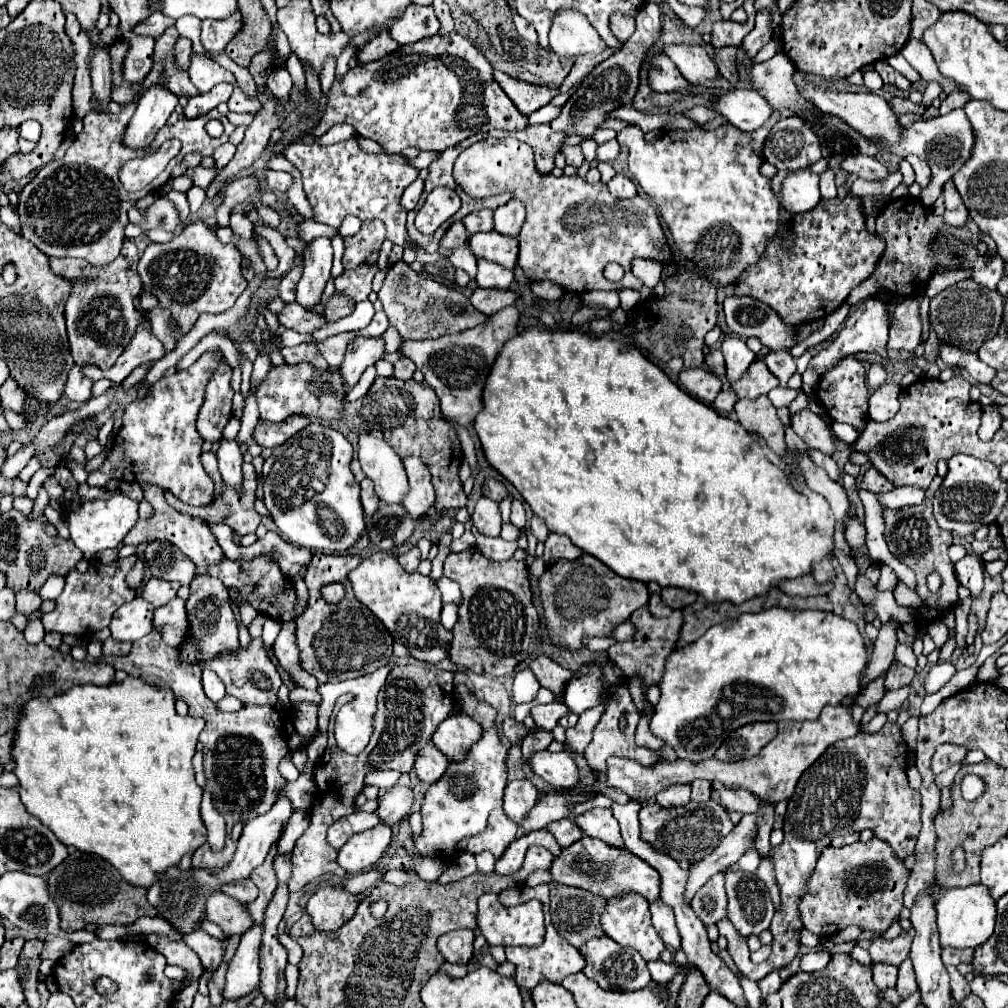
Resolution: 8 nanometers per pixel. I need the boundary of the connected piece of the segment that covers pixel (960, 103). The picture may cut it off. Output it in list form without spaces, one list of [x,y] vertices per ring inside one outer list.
[[[951,92],[943,102],[941,102],[941,114],[947,114],[951,110],[957,110],[957,108],[963,108],[967,102],[971,100],[971,96],[967,92]]]

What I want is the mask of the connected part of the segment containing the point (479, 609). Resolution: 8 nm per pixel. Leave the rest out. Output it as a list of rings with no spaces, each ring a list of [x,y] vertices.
[[[477,548],[449,554],[443,574],[457,582],[463,592],[459,620],[453,628],[449,658],[483,676],[509,676],[531,654],[531,646],[541,642],[541,622],[527,582],[525,560],[497,562],[485,558]]]

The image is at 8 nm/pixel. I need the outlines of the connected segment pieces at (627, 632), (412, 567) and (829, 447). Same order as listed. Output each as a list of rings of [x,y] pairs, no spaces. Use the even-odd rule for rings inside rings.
[[[623,622],[619,624],[619,628],[615,628],[611,632],[611,638],[615,638],[617,642],[623,642],[623,640],[631,640],[631,634],[635,634],[635,628],[631,628],[631,622]]]
[[[411,548],[407,554],[401,554],[399,558],[399,564],[407,570],[407,572],[415,572],[417,570],[417,566],[419,566],[419,562],[421,562],[421,554],[419,554],[419,548]]]
[[[801,410],[799,414],[795,414],[791,418],[791,426],[795,430],[795,434],[809,446],[809,448],[817,448],[825,454],[833,454],[835,452],[835,438],[831,434],[831,430],[827,428],[827,424],[815,416],[809,410]]]

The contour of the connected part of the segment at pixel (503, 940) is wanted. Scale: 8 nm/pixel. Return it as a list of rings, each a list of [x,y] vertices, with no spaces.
[[[483,894],[479,898],[479,912],[477,922],[481,934],[487,938],[489,946],[531,946],[539,944],[543,940],[543,910],[539,906],[539,900],[529,900],[527,904],[519,904],[513,908],[507,908],[499,902],[497,894]]]

